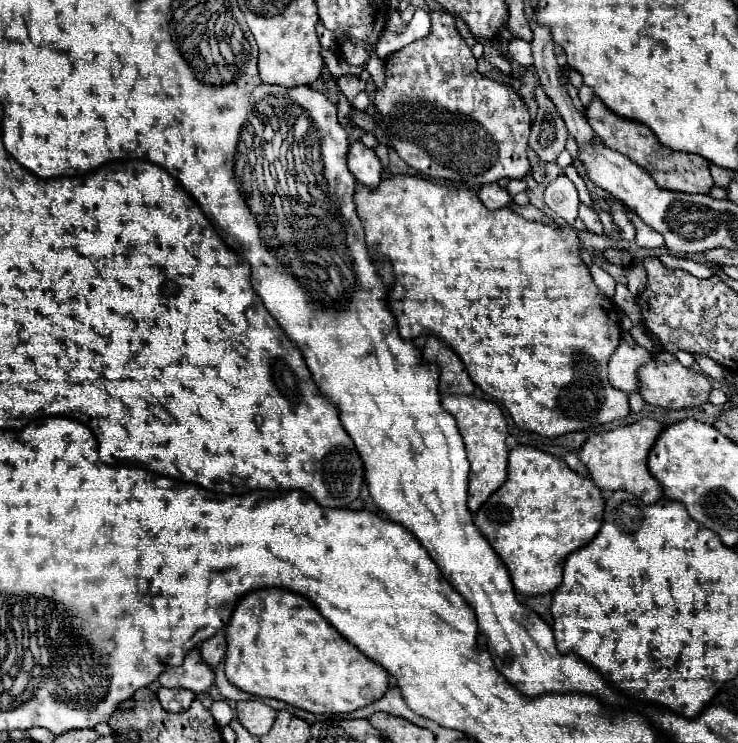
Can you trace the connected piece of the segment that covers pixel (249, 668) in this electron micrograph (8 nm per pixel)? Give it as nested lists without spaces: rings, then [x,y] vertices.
[[[261,588],[239,598],[231,620],[225,626],[225,638],[225,676],[233,686],[253,696],[277,698],[315,714],[343,714],[375,702],[389,688],[389,674],[379,664],[365,658],[333,626],[329,626],[307,598],[281,588]]]

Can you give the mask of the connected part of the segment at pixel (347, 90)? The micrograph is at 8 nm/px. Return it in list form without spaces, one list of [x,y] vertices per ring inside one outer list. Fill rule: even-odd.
[[[345,74],[345,76],[337,78],[337,84],[339,84],[341,92],[343,92],[349,100],[353,100],[359,92],[363,92],[363,90],[367,88],[367,86],[365,86],[365,82],[361,82],[357,76],[349,76],[349,74]]]

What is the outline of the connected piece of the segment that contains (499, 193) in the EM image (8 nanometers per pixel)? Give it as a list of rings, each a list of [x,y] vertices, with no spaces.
[[[489,184],[489,186],[483,186],[479,190],[479,200],[489,208],[489,210],[499,210],[499,208],[505,208],[511,204],[511,196],[505,188],[499,188],[497,184]]]

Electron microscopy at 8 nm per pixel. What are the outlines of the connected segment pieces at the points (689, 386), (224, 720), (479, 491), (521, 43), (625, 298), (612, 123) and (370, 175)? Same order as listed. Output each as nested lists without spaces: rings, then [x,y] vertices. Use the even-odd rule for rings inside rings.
[[[665,351],[653,355],[651,360],[639,368],[639,394],[647,404],[661,406],[661,408],[687,408],[687,406],[699,406],[707,402],[711,392],[709,378],[701,372],[695,372],[691,368],[685,368],[679,364],[679,360]]]
[[[225,700],[213,702],[213,706],[211,706],[209,712],[211,712],[211,716],[215,718],[215,722],[219,726],[227,726],[231,722],[231,718],[233,718],[233,712],[231,712],[231,708],[229,708],[229,704]]]
[[[447,396],[441,400],[441,406],[457,420],[459,434],[463,436],[467,458],[471,462],[469,472],[469,498],[467,506],[471,512],[477,512],[479,506],[505,482],[507,478],[507,422],[499,406],[491,400],[477,396]]]
[[[513,38],[509,40],[509,46],[507,46],[507,52],[511,54],[513,60],[517,60],[521,66],[531,66],[531,44],[525,42],[525,40],[519,40],[519,38]]]
[[[617,284],[617,292],[615,292],[615,304],[625,312],[634,326],[641,324],[642,316],[639,306],[635,304],[635,296],[629,292],[629,288],[625,284]]]
[[[597,96],[593,98],[593,102],[587,108],[587,118],[589,118],[591,128],[595,130],[595,134],[603,140],[603,144],[607,148],[613,148],[613,150],[625,154],[635,164],[643,166],[657,180],[657,184],[661,188],[679,190],[679,192],[701,192],[701,194],[707,194],[709,188],[713,186],[713,180],[711,180],[711,174],[709,174],[709,164],[707,164],[705,158],[701,158],[699,154],[687,154],[687,152],[677,154],[677,152],[661,146],[657,136],[653,134],[653,130],[645,128],[645,124],[639,124],[639,122],[629,120],[629,118],[621,118],[619,114],[611,112]]]
[[[351,142],[347,154],[347,166],[359,184],[375,188],[381,182],[381,162],[375,150],[361,142]]]

